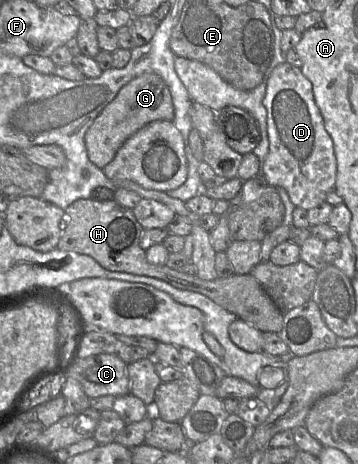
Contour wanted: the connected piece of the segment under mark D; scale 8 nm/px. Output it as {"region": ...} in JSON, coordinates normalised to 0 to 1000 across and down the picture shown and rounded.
{"region":[[[796,131],[757,155],[735,226],[746,237],[751,325],[735,351],[732,381],[751,399],[796,407],[824,446],[866,453],[911,431],[913,418],[936,405],[939,390],[930,304],[905,274],[902,252],[877,213],[872,179],[846,162],[841,147]]]}

